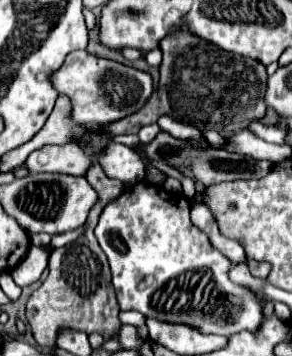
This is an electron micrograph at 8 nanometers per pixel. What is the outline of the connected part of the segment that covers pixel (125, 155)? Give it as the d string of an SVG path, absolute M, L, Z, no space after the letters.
M108 143L98 157L98 163L110 179L118 179L126 187L142 181L145 177L145 165L141 157L130 147L120 143Z

